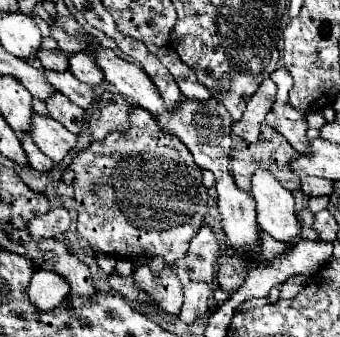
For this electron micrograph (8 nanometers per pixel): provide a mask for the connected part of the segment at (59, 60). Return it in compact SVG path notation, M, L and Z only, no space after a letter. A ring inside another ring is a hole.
M40 50L38 56L40 56L40 62L46 70L54 70L54 72L68 70L68 56L60 50Z

